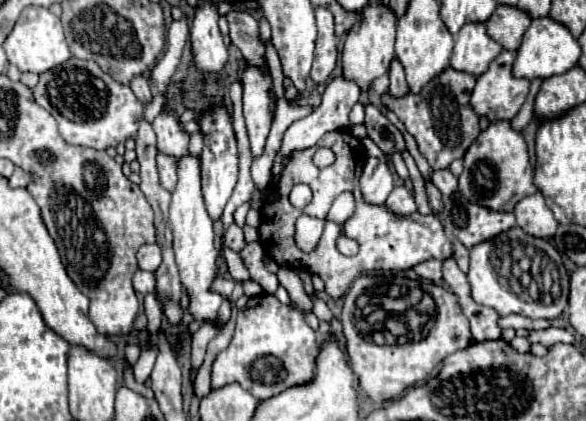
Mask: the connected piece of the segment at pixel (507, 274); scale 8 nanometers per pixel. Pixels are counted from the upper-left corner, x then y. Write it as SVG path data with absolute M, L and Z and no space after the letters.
M518 226L470 250L468 280L472 298L478 304L494 308L500 316L522 314L532 320L554 320L568 306L570 276L558 250L548 240L530 238Z

